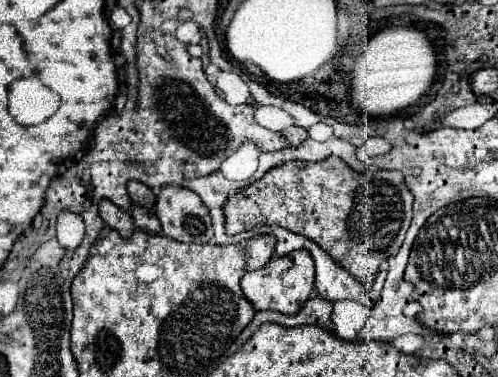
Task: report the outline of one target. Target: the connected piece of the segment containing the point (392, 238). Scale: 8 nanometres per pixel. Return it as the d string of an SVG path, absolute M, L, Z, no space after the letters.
M328 158L308 164L308 176L300 176L300 162L298 168L296 162L286 162L266 172L266 176L262 176L248 188L230 196L224 206L224 216L226 234L230 236L262 224L282 226L294 234L302 234L304 238L316 242L336 264L340 264L346 272L358 278L364 286L370 286L378 274L380 262L396 254L404 242L404 236L412 222L412 194L404 184L402 172L378 170L378 176L366 176L354 172L348 164L344 164L338 158Z

